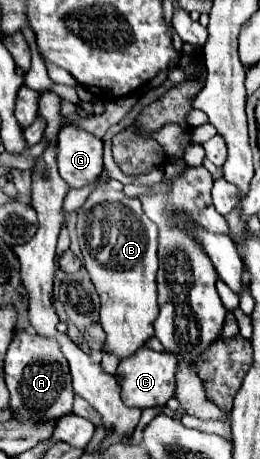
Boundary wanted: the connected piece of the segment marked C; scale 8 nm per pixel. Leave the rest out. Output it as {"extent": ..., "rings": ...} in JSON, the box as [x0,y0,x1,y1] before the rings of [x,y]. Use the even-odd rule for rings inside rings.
{"extent":[116,347,178,409],"rings":[[[140,347],[132,357],[126,357],[120,361],[116,377],[122,387],[122,399],[130,407],[146,409],[156,405],[166,405],[170,397],[174,397],[176,391],[176,371],[178,361],[176,357],[170,357],[170,353],[156,353],[148,347]]]}

